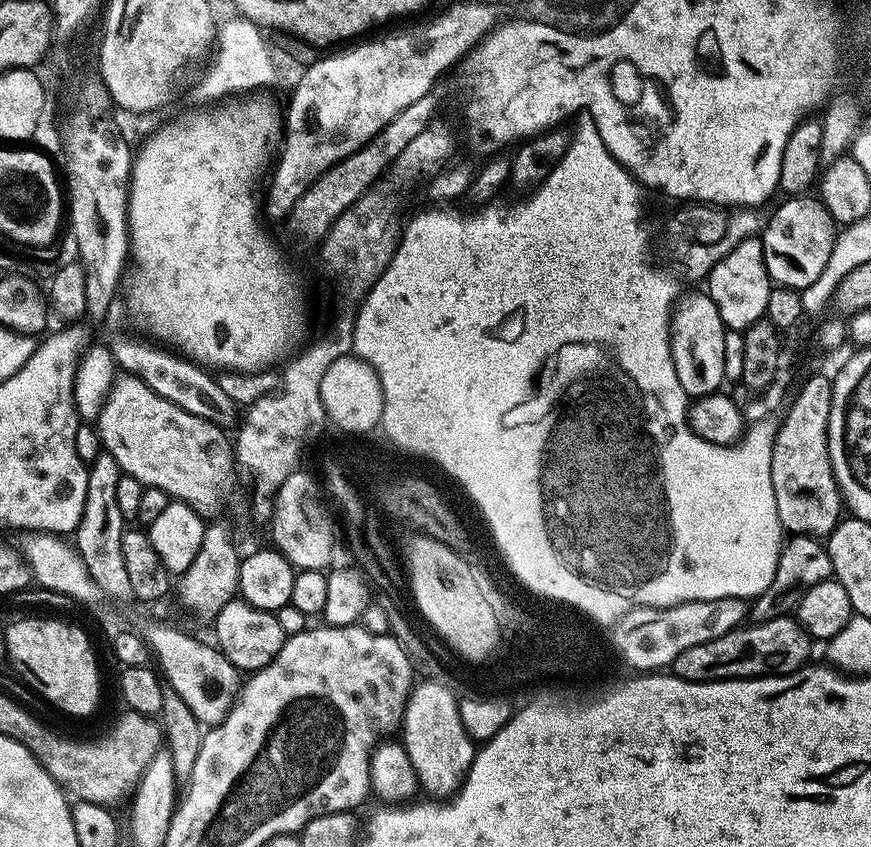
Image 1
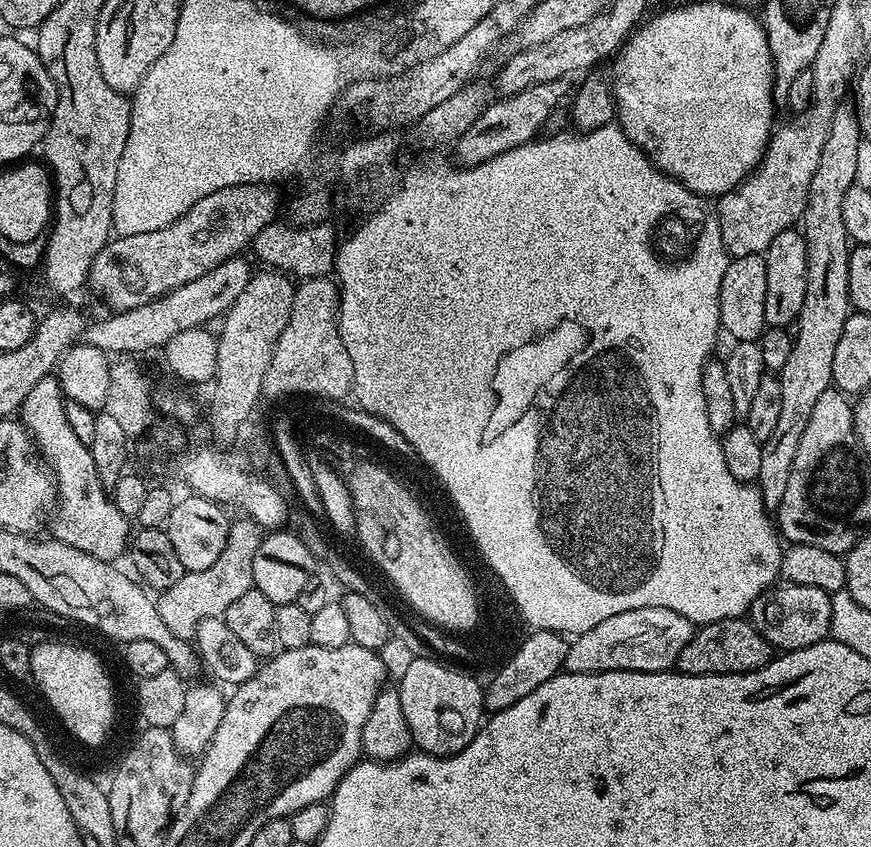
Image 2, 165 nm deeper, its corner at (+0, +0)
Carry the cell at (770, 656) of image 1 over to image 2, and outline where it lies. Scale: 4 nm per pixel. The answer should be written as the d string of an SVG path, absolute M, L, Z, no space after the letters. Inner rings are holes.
M737 618L734 620L719 620L697 627L693 631L690 642L682 646L682 654L678 654L675 671L685 672L691 676L713 676L714 674L742 674L753 672L759 668L765 668L774 658L774 649L768 643L766 637L760 633L760 629L748 618Z

